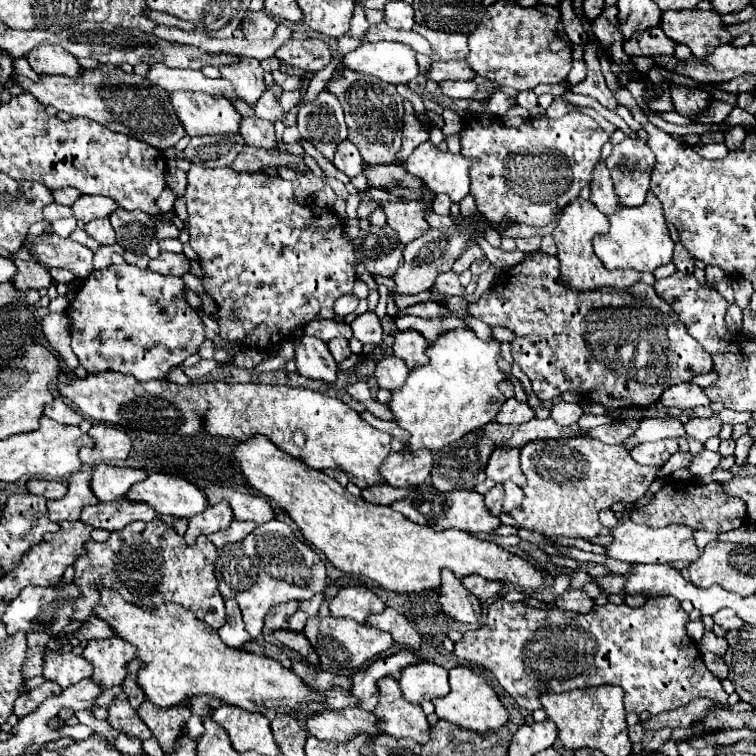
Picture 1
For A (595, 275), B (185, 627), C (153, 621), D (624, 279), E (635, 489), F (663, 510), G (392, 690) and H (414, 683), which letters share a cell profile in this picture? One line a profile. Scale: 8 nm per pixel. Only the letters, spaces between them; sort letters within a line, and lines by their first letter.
A D
B C
E
F
G
H

